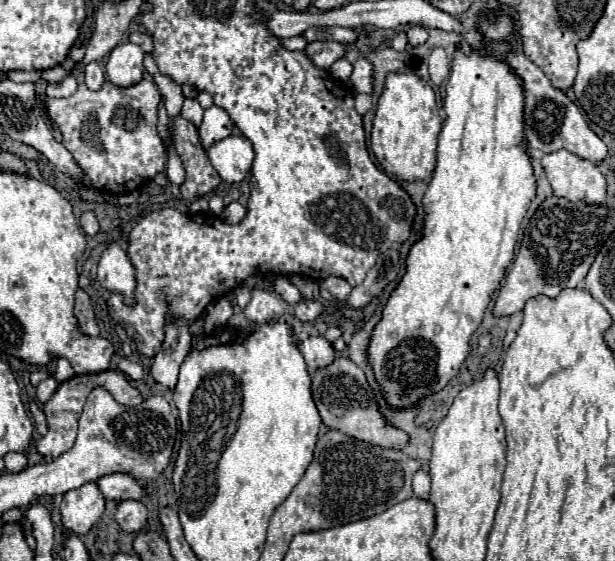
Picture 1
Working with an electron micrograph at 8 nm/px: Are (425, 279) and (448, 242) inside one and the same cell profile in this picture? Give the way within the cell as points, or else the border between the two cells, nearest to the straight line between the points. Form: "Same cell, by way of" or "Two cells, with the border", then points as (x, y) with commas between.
Same cell, by way of (436, 261)

